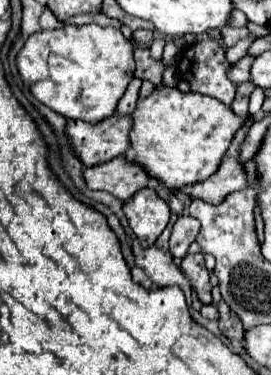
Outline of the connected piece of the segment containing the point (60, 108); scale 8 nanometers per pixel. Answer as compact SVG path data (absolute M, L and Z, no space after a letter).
M98 24L62 26L32 34L16 54L16 66L22 82L38 102L64 118L96 124L114 112L132 80L132 52L130 40L126 40L118 28L102 28Z

